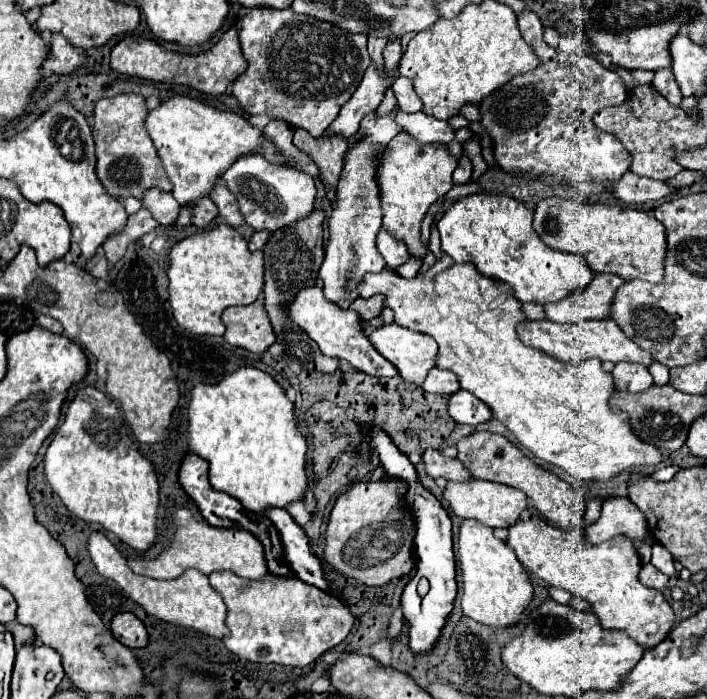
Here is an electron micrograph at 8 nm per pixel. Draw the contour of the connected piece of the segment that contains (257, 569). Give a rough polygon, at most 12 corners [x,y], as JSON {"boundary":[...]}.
{"boundary":[[180,508],[176,536],[156,560],[134,558],[142,576],[174,580],[268,574],[262,544],[246,530],[214,528]]}

